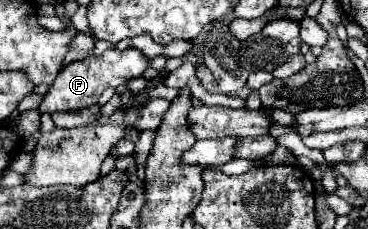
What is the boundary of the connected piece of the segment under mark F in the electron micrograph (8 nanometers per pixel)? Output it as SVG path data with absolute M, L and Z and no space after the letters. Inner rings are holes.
M128 48L124 52L120 50L106 50L100 56L88 56L84 60L72 62L68 66L64 66L58 74L58 78L50 84L50 88L46 90L42 102L40 102L40 112L72 112L72 110L80 110L86 106L92 106L98 102L100 94L106 88L118 88L122 84L126 84L128 80L142 76L142 72L148 68L148 58L138 50L138 48Z

